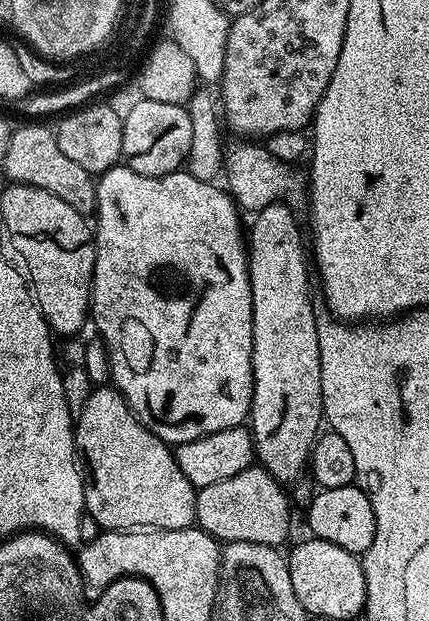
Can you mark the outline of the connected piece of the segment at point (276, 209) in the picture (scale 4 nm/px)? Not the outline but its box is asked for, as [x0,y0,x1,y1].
[248,201,324,485]

